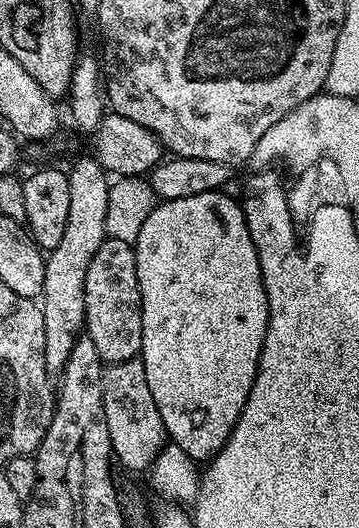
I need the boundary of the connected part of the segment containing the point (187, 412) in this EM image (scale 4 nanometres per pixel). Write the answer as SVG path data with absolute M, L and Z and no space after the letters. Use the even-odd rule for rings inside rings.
M222 189L210 190L201 192L201 196L185 196L181 200L160 201L155 211L145 220L145 224L141 224L141 232L133 238L137 260L137 284L141 292L141 357L145 364L145 380L149 380L149 392L153 392L153 404L157 404L157 412L161 412L161 420L167 429L168 439L174 446L181 448L181 452L185 452L199 464L214 458L218 450L227 443L245 408L245 400L249 400L249 392L257 376L269 316L267 293L261 276L255 239L249 236L242 205L223 193L227 192Z

